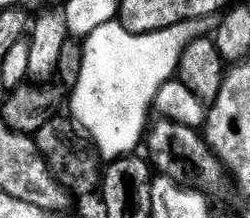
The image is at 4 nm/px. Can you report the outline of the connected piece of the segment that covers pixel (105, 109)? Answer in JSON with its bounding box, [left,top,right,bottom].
[70,17,212,162]

